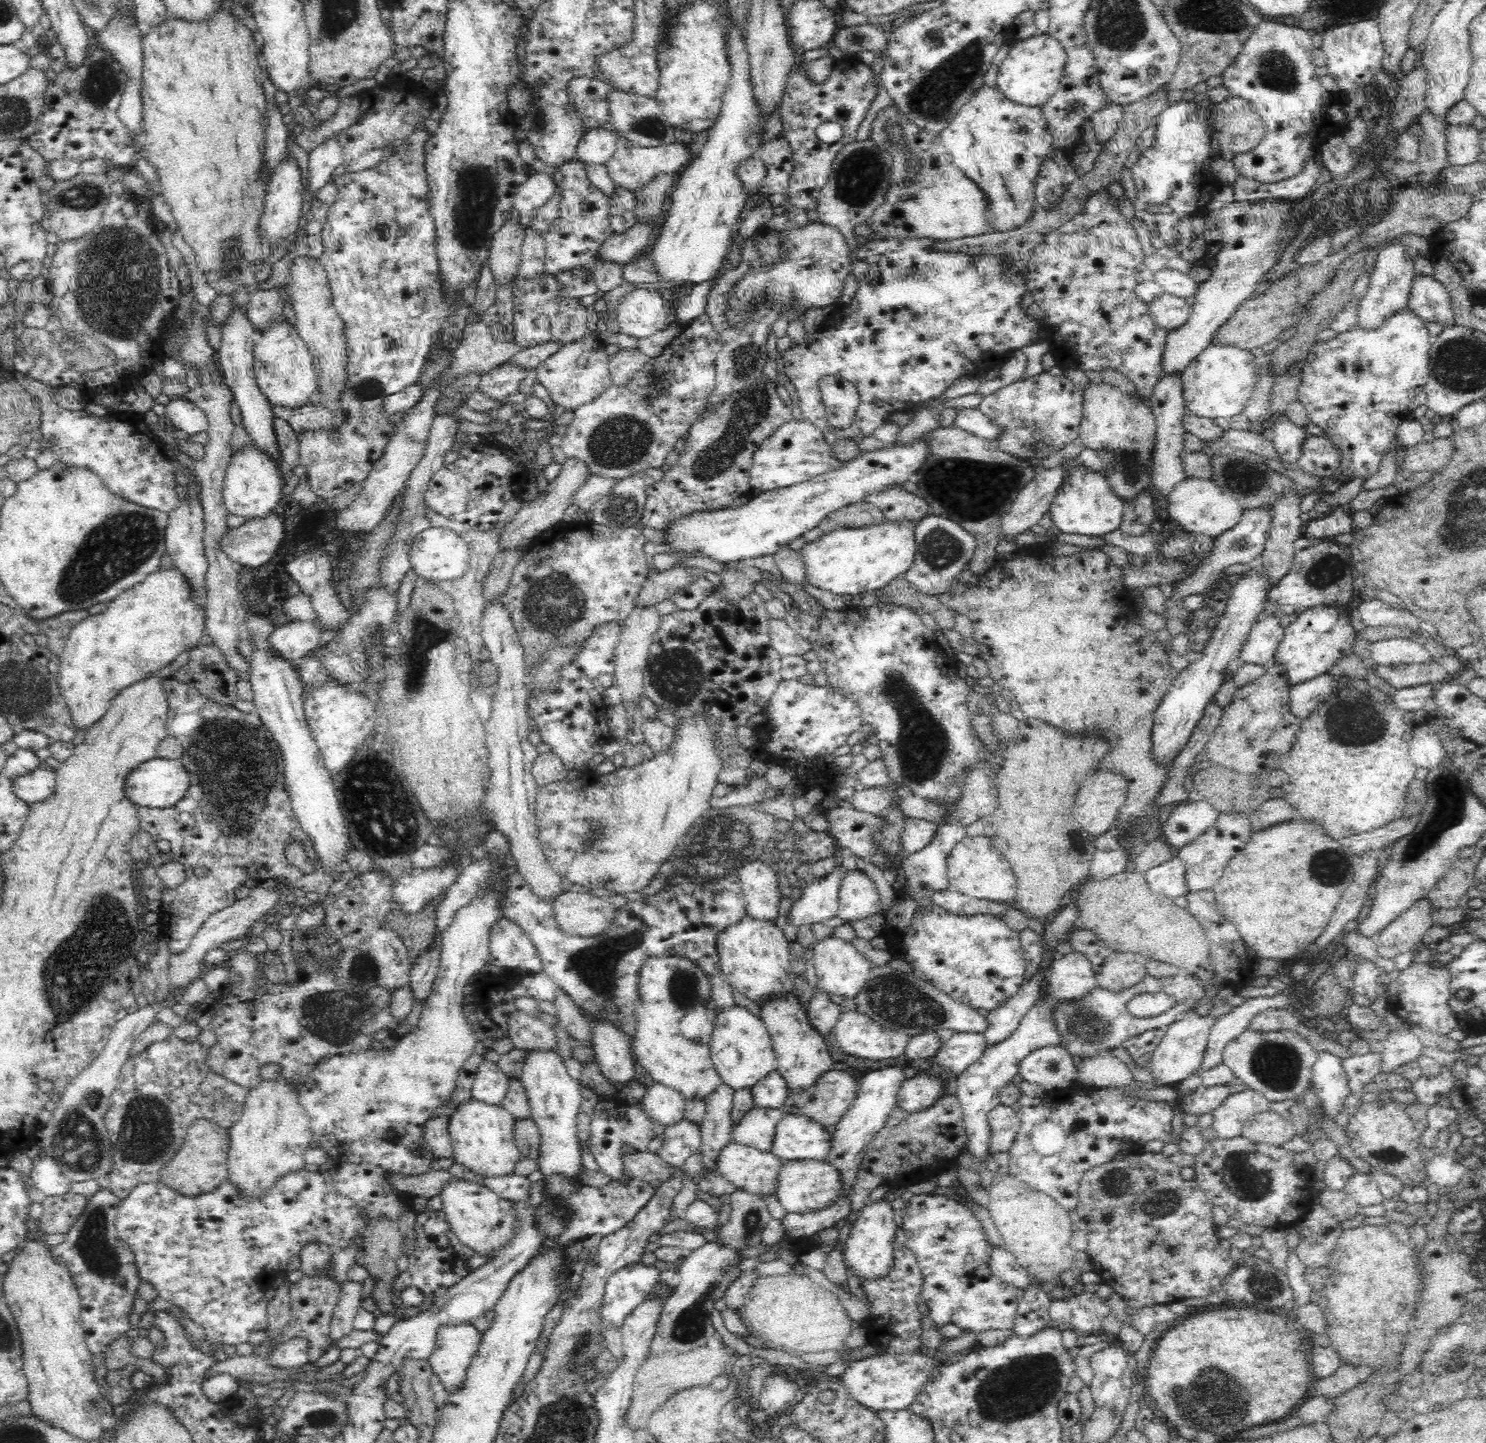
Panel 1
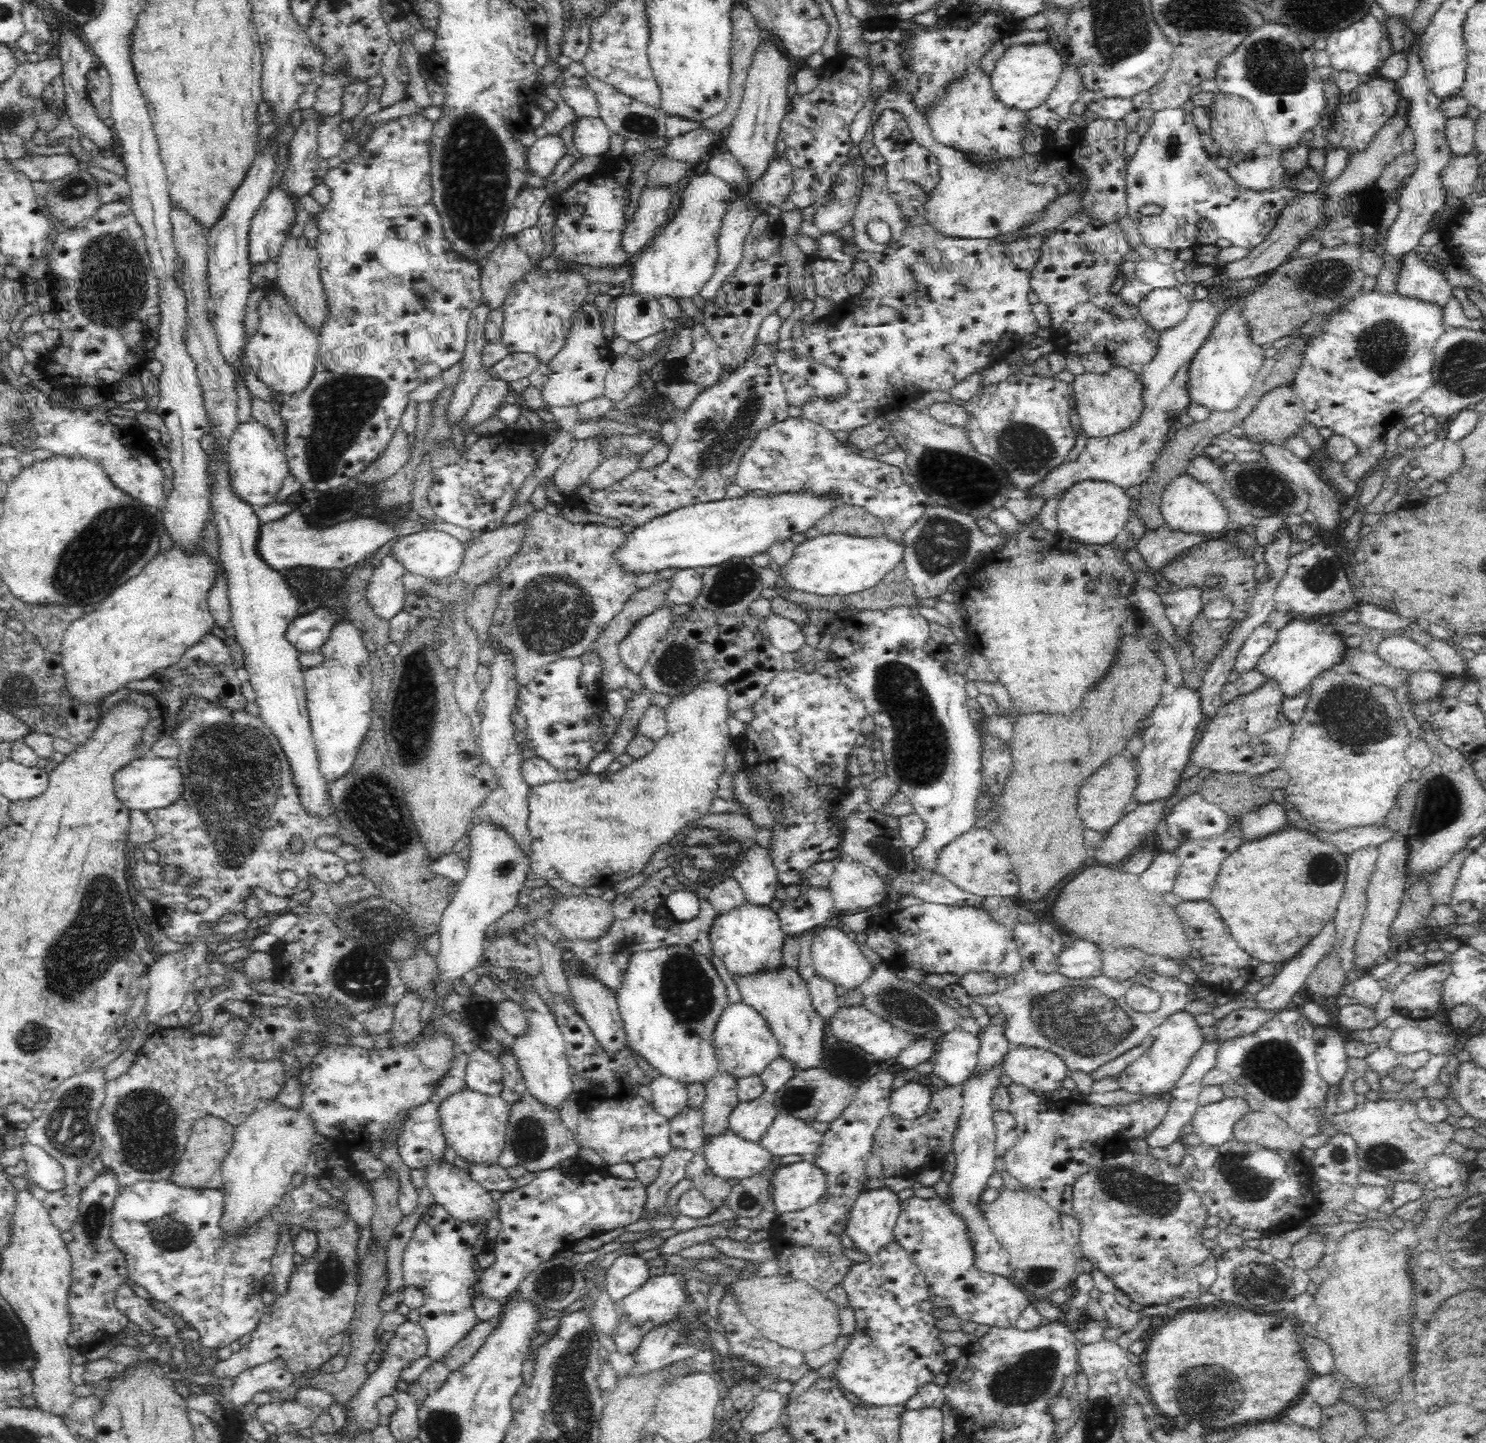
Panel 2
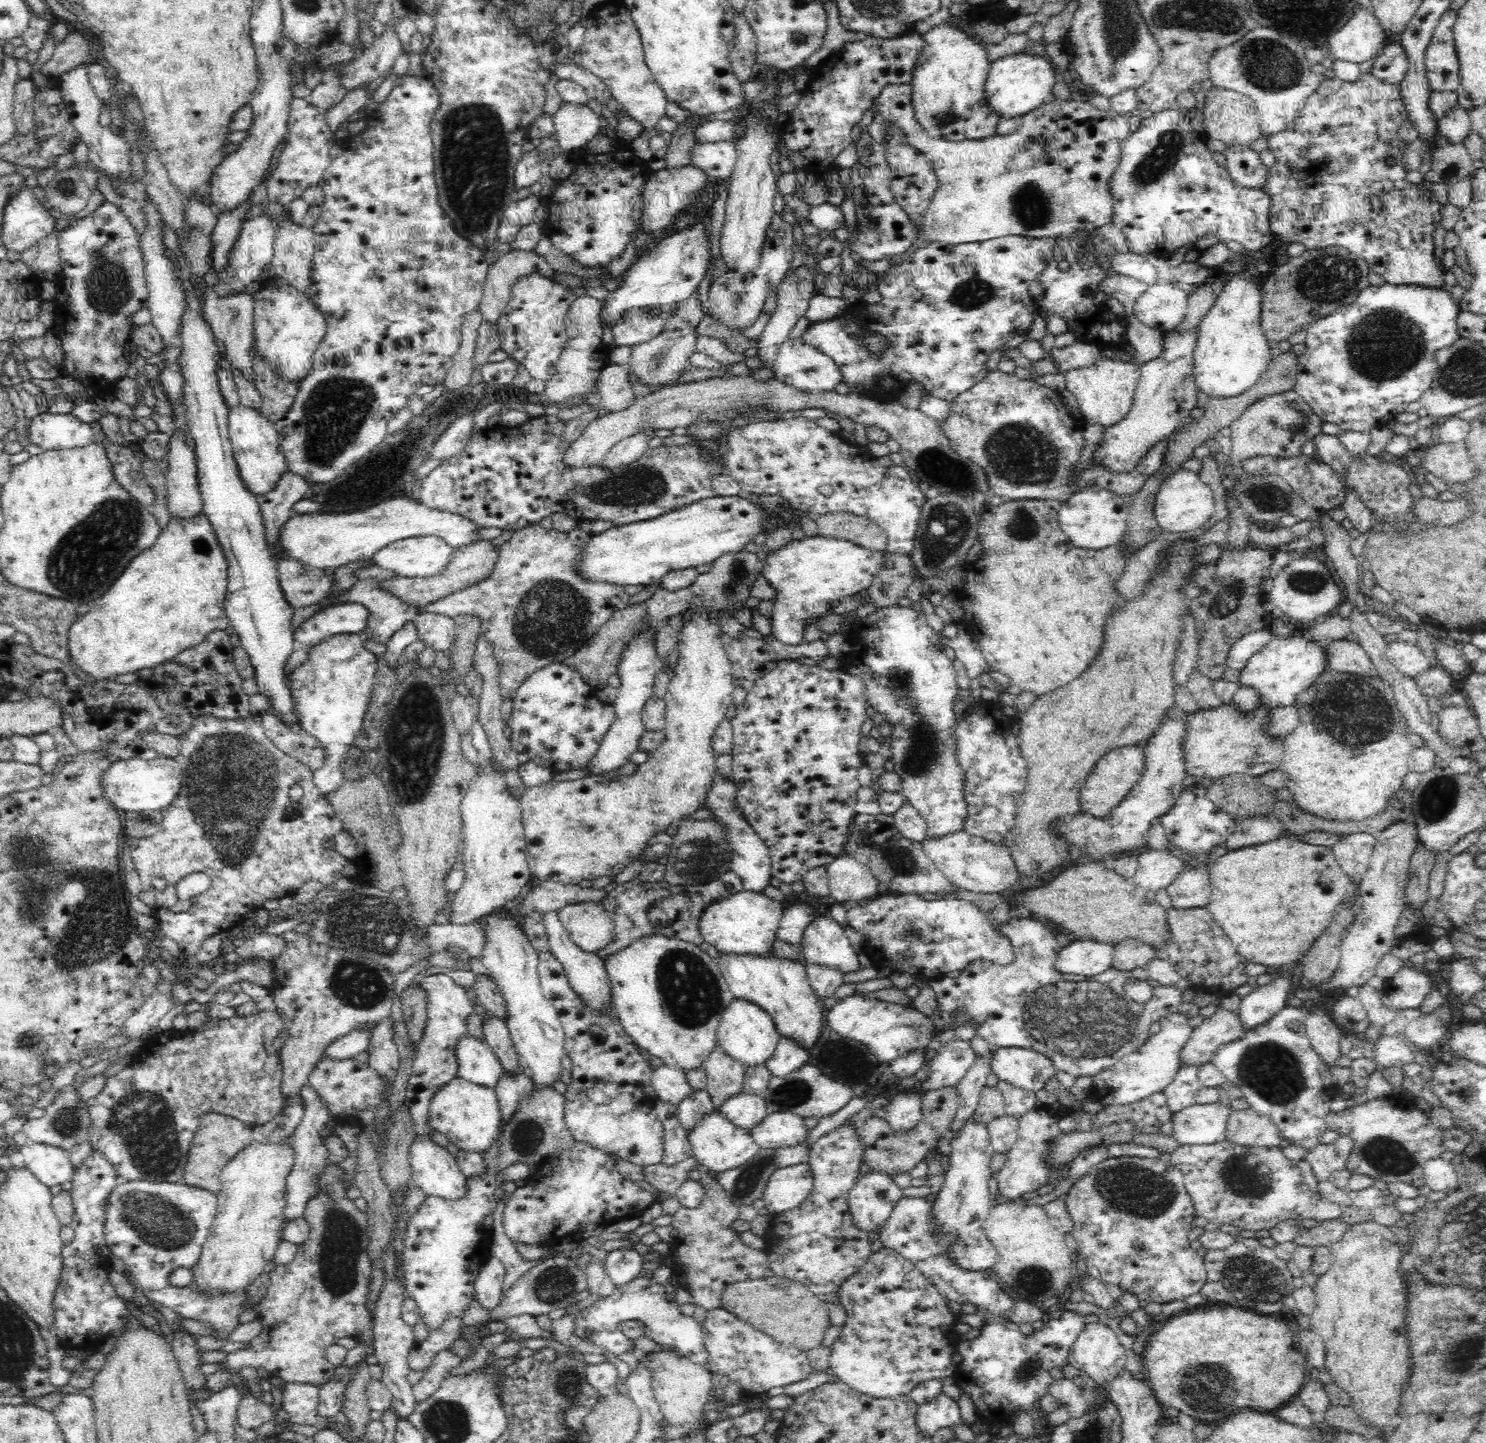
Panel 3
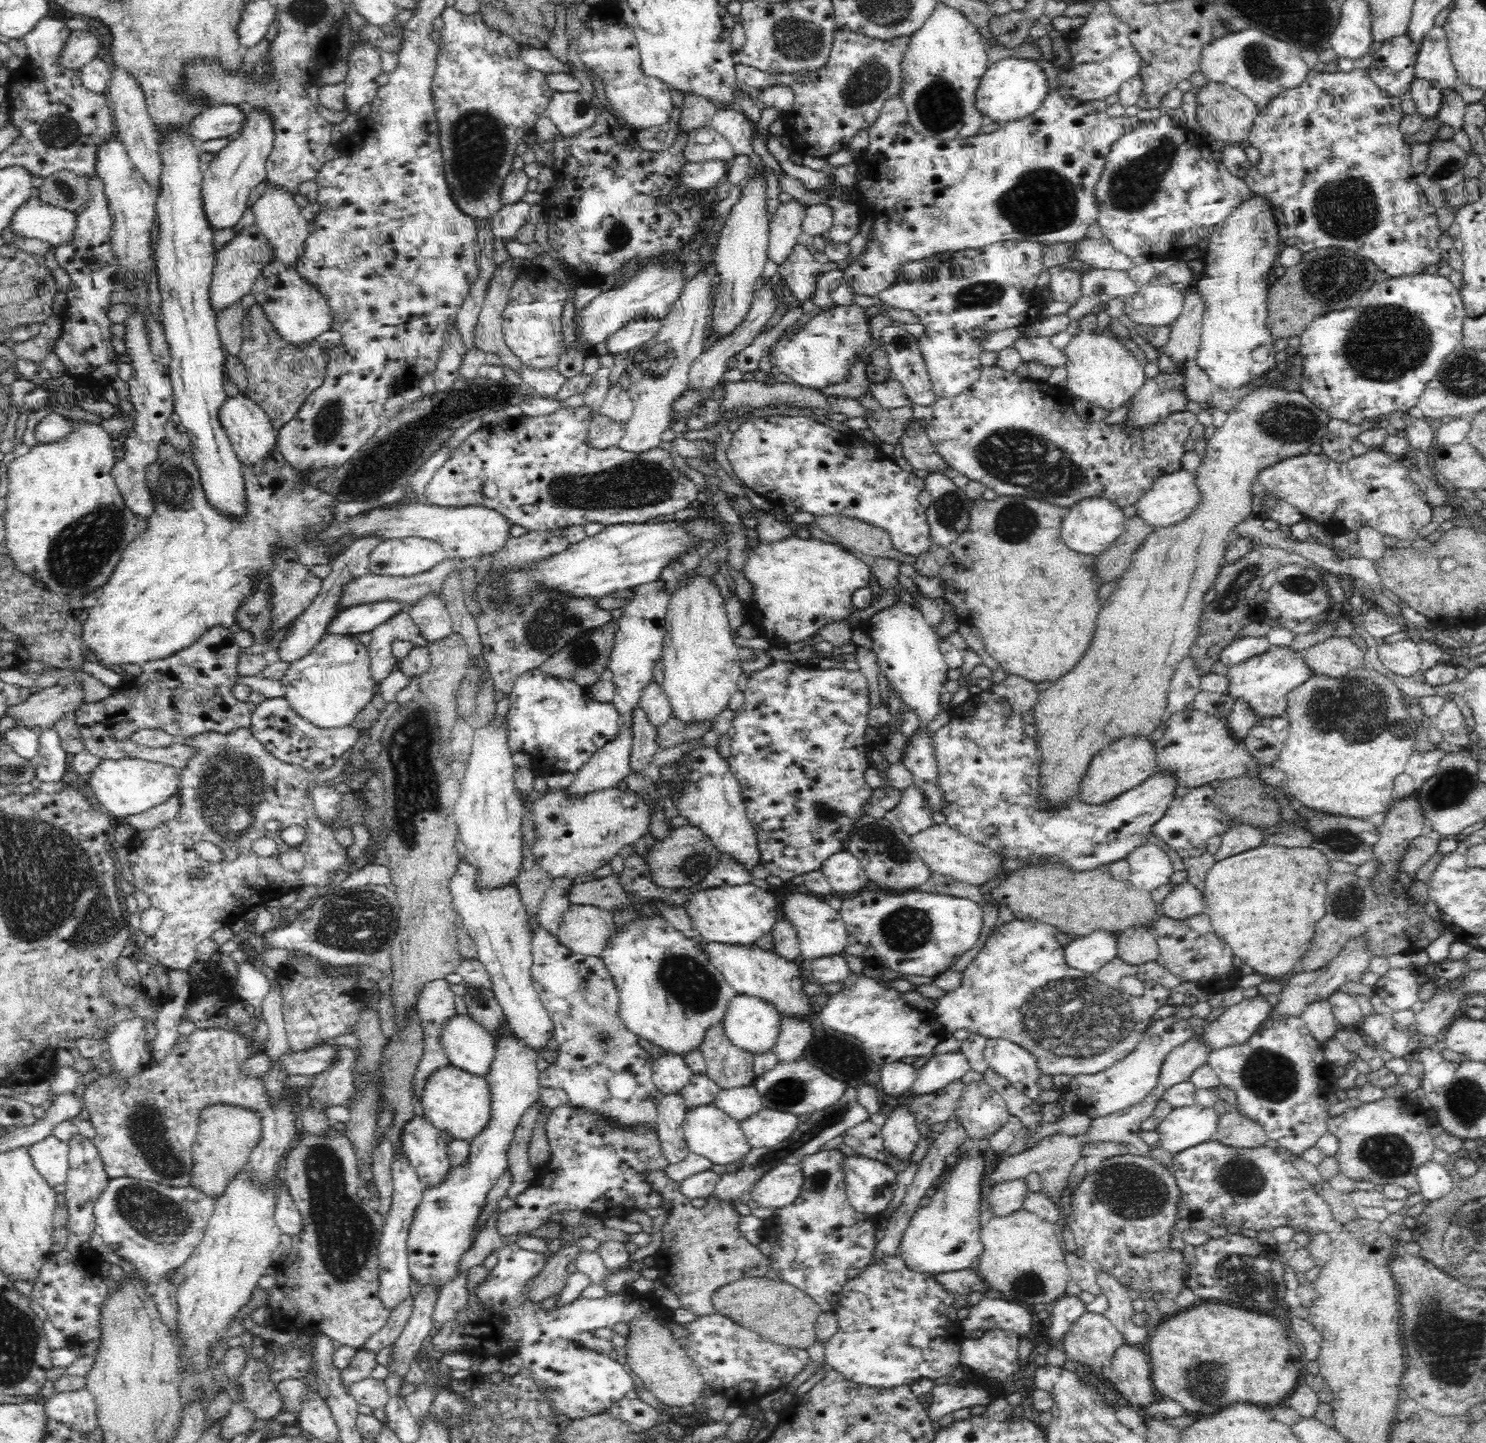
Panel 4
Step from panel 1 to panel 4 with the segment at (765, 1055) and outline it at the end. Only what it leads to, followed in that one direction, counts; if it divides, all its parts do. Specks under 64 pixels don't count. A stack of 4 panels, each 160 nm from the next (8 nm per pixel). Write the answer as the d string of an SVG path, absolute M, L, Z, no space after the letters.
M736 995L730 999L723 1016L723 1030L726 1039L734 1046L756 1055L768 1052L776 1044L780 1030L781 1014L766 1000L756 996Z

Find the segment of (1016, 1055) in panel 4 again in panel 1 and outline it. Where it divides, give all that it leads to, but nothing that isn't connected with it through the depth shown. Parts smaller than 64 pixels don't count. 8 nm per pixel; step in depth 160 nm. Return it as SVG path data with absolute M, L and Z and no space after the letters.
M1054 1045L1028 1054L1020 1062L1018 1074L1026 1082L1040 1085L1051 1093L1068 1089L1075 1082L1077 1069L1066 1048Z

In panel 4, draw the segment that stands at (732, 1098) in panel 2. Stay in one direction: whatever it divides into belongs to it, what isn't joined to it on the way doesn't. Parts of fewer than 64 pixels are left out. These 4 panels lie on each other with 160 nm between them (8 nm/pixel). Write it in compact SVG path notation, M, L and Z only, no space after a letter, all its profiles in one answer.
M722 1021L708 1028L699 1048L707 1064L705 1074L721 1089L753 1085L754 1054L734 1046L726 1039Z

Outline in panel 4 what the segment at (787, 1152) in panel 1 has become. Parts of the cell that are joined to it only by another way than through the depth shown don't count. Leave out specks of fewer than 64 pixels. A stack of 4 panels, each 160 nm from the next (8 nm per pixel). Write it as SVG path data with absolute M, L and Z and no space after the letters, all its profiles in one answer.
M768 1107L740 1121L750 1148L776 1147L798 1128L798 1115Z

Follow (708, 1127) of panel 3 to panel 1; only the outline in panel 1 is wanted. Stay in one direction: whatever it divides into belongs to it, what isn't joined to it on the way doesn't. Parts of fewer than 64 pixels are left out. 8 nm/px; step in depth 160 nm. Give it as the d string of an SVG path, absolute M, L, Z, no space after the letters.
M732 1142L722 1148L722 1152L716 1160L716 1168L737 1190L745 1190L750 1194L765 1198L768 1194L776 1193L778 1172L783 1163L784 1161L780 1157L771 1152L760 1152L757 1148Z

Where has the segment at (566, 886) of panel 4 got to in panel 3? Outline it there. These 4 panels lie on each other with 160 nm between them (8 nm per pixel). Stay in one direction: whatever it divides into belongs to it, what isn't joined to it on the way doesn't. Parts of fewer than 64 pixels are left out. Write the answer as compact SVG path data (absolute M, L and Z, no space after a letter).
M556 910L543 914L544 928L548 935L548 943L550 943L551 953L556 957L556 960L562 964L562 968L568 977L569 987L582 999L582 1002L596 1012L608 1010L608 1006L613 1004L610 981L608 971L606 970L604 960L599 958L597 953L587 953L582 950L568 936L568 931L560 922Z

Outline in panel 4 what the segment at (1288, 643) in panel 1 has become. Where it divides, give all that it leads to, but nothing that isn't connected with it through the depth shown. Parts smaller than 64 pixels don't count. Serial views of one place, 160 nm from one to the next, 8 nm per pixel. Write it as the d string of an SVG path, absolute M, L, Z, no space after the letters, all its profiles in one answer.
M1270 645L1266 652L1229 668L1228 694L1248 703L1256 718L1274 718L1285 714L1288 692L1304 684L1312 675L1312 669L1306 665L1302 652L1294 651L1292 647Z

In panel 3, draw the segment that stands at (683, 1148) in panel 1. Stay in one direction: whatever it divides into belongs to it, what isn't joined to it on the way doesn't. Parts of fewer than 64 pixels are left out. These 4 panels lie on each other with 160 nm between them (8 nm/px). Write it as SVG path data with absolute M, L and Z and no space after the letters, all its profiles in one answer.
M692 1090L677 1105L678 1120L688 1133L710 1112L713 1112L713 1102L705 1090Z

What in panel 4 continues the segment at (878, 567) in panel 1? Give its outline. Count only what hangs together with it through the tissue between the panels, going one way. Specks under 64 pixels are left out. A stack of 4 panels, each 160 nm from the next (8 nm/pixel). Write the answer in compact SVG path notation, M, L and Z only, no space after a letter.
M796 534L776 540L759 543L747 554L744 577L754 585L752 602L744 604L747 622L755 626L758 634L764 636L772 645L787 646L801 640L816 637L820 628L829 622L850 617L855 610L852 594L870 584L871 566L856 558L840 544L828 543L819 539L802 539Z

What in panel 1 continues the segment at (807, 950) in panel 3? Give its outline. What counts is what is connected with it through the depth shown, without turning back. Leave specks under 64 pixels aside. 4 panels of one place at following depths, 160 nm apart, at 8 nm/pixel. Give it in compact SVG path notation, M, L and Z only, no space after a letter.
M835 935L825 937L814 944L813 964L817 976L817 986L831 996L854 998L866 984L873 964L865 958L850 942Z

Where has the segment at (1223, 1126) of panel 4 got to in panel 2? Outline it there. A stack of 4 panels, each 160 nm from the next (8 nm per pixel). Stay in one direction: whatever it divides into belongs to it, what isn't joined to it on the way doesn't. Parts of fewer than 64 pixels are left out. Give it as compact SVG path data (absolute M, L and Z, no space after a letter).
M1267 1109L1244 1114L1234 1124L1232 1136L1238 1141L1252 1143L1273 1151L1298 1153L1301 1148L1301 1138L1298 1134L1286 1121Z

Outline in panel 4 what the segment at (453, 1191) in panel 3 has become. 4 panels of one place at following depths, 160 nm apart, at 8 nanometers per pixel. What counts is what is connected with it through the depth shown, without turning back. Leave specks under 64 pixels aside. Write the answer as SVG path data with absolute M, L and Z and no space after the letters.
M414 1114L402 1128L403 1154L416 1171L425 1188L446 1180L450 1168L446 1136L432 1126L425 1117Z

